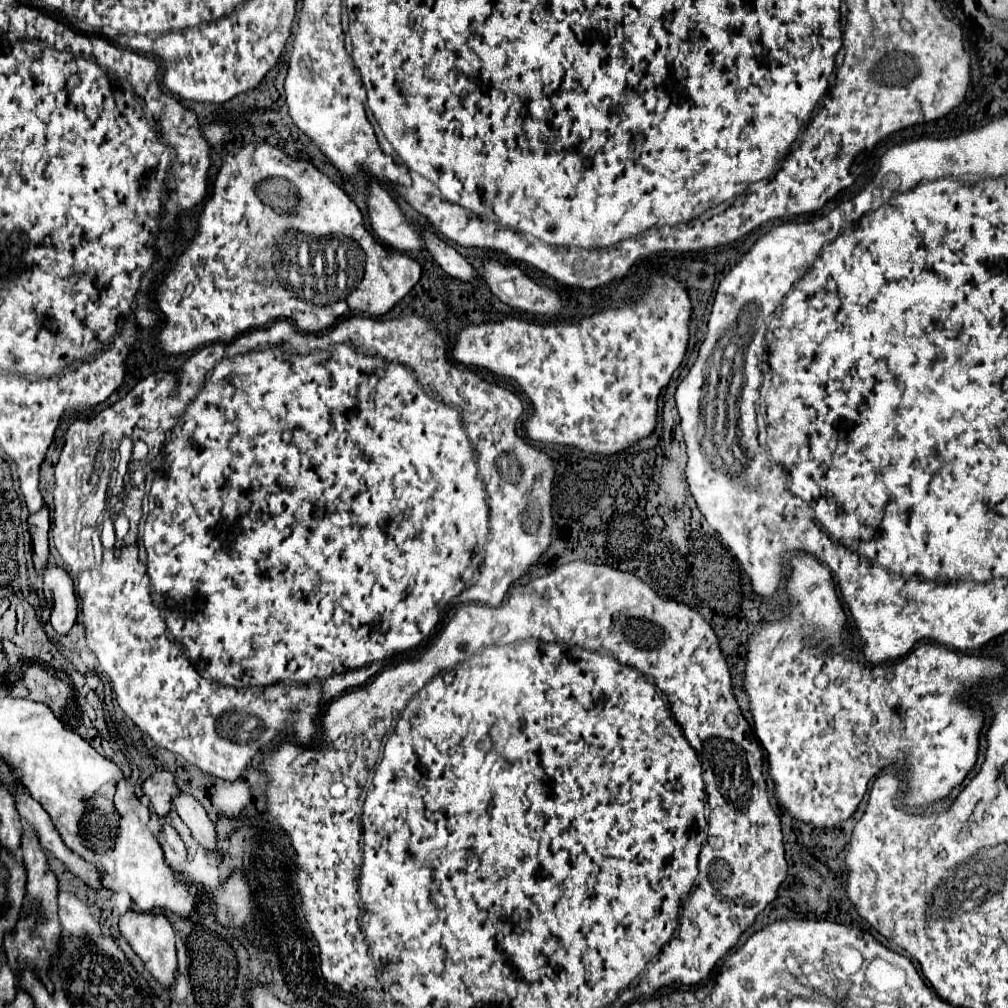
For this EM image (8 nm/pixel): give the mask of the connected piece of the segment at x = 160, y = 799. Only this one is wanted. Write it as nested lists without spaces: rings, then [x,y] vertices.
[[[159,770],[143,782],[143,794],[149,796],[151,806],[159,816],[165,816],[171,810],[171,798],[179,792],[175,786],[173,774],[169,770]]]

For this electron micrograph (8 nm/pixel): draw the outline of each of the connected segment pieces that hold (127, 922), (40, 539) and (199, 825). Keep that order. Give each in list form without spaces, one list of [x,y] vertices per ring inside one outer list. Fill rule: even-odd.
[[[127,910],[119,918],[119,930],[127,938],[127,942],[133,946],[133,950],[139,954],[139,958],[145,962],[147,970],[161,984],[165,984],[165,986],[173,984],[173,974],[175,974],[175,968],[177,968],[177,950],[175,950],[175,934],[173,934],[169,920],[163,914]]]
[[[47,506],[29,516],[29,534],[31,534],[31,544],[33,544],[33,564],[37,572],[43,572],[49,562],[49,510]]]
[[[179,792],[173,798],[173,808],[181,816],[181,820],[189,826],[199,846],[203,846],[205,850],[215,850],[215,826],[209,820],[205,808],[191,794],[185,792]]]

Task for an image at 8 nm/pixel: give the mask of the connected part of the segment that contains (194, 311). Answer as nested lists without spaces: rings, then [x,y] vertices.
[[[247,144],[239,150],[229,152],[227,158],[223,160],[223,166],[221,166],[217,178],[213,182],[211,196],[205,202],[205,208],[199,216],[199,232],[197,232],[195,240],[191,242],[191,246],[177,258],[173,270],[163,280],[163,284],[157,292],[159,310],[163,312],[163,328],[161,328],[157,338],[159,338],[159,346],[161,346],[163,352],[183,354],[183,352],[195,350],[201,344],[209,344],[209,342],[233,342],[235,336],[247,332],[249,328],[261,328],[261,326],[275,322],[275,320],[281,320],[281,318],[293,320],[305,332],[319,332],[327,326],[333,326],[341,318],[345,318],[347,310],[349,310],[349,314],[383,316],[405,294],[409,294],[409,290],[419,282],[419,278],[421,278],[421,266],[403,252],[397,252],[397,250],[389,252],[389,246],[379,242],[365,228],[363,214],[359,212],[355,202],[335,182],[331,182],[323,172],[319,172],[311,162],[291,160],[285,152],[281,152],[279,148],[273,148],[269,144]]]

